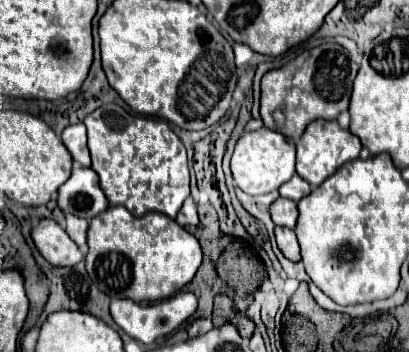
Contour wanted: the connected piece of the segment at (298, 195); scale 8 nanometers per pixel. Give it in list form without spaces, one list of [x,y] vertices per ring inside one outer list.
[[[294,175],[290,181],[286,181],[282,187],[280,187],[280,195],[282,197],[288,197],[292,201],[300,201],[302,197],[306,197],[310,193],[310,183],[304,181],[300,175]]]

